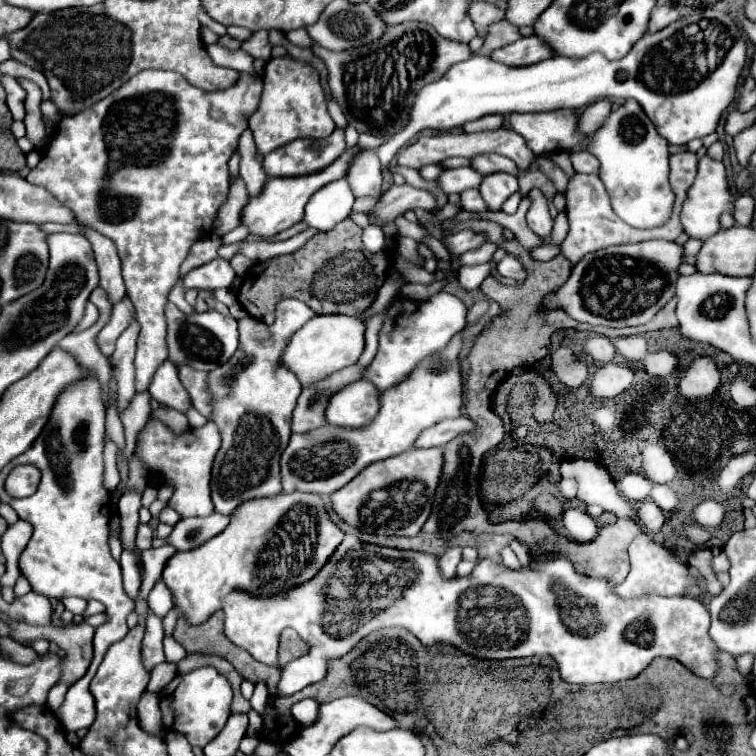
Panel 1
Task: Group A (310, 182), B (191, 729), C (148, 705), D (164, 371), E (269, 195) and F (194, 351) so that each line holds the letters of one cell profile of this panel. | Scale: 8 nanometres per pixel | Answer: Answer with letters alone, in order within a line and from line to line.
A E
B
C
D
F

